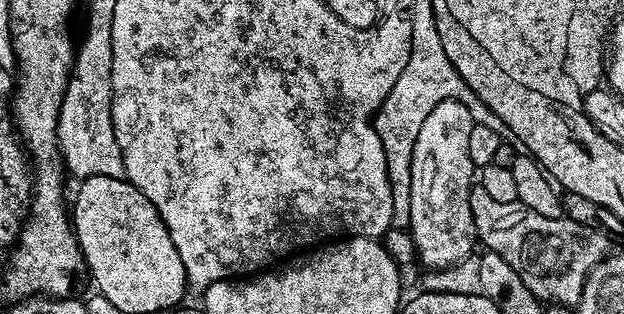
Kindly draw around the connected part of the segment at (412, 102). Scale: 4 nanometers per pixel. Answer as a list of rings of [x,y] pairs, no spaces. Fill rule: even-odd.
[[[449,56],[444,57],[444,62],[436,62],[436,58],[432,58],[428,66],[424,66],[424,62],[420,62],[420,66],[412,66],[412,62],[406,60],[406,68],[402,68],[402,76],[398,76],[394,88],[390,88],[390,96],[386,96],[386,100],[376,110],[375,127],[386,152],[390,192],[394,200],[392,225],[395,229],[408,230],[410,224],[410,172],[414,140],[418,140],[418,131],[422,129],[426,116],[430,116],[430,112],[434,112],[442,100],[451,98],[464,102],[474,116],[485,109],[482,100],[455,70]]]

